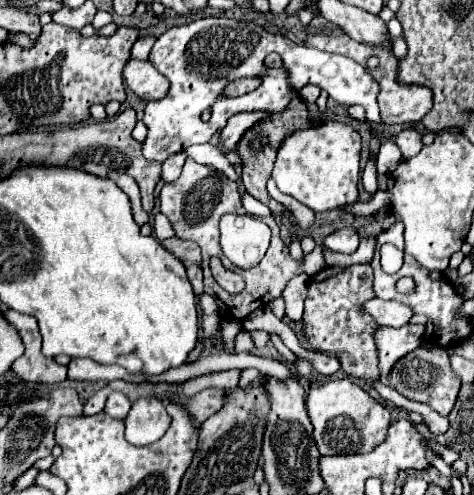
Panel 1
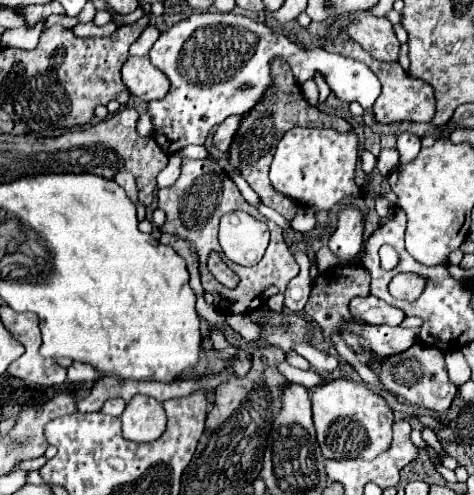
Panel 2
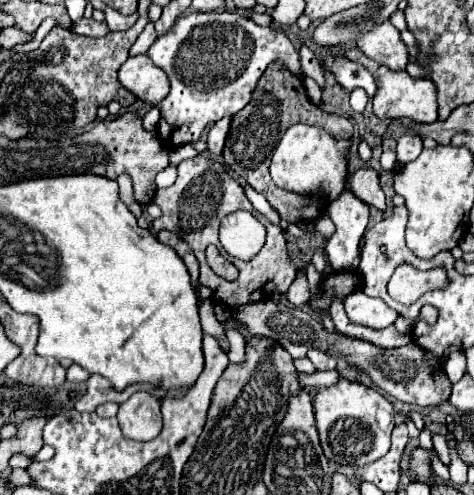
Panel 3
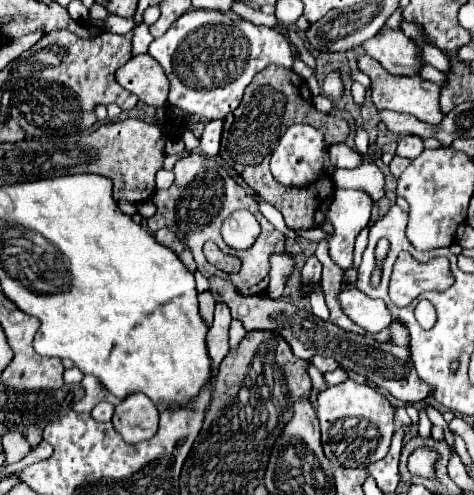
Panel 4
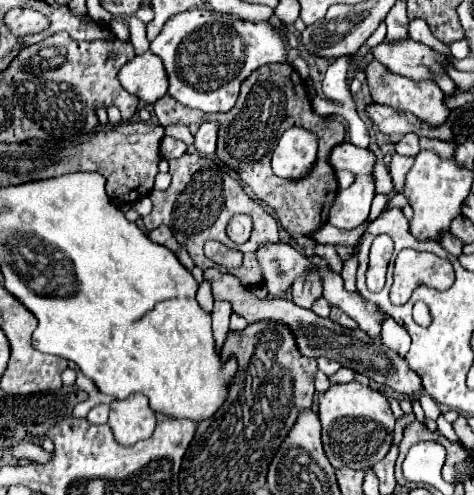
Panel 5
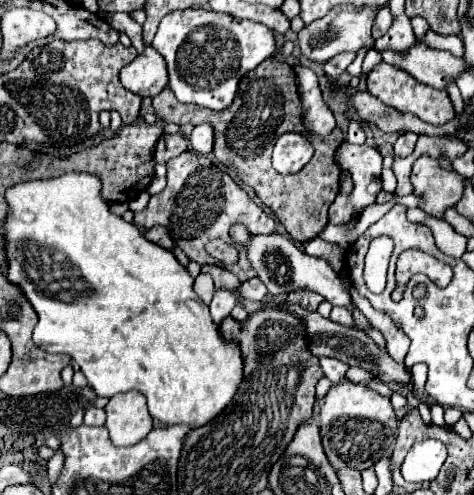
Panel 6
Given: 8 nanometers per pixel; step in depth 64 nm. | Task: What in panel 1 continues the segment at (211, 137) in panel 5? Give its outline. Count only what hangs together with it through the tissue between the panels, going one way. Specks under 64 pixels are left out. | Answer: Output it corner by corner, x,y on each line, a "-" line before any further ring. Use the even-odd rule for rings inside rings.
242,112
242,114
236,114
228,120
228,124
220,130
220,144
226,148
226,150
234,150
242,132
248,130
252,124
256,124
258,120
262,120
266,114
262,112

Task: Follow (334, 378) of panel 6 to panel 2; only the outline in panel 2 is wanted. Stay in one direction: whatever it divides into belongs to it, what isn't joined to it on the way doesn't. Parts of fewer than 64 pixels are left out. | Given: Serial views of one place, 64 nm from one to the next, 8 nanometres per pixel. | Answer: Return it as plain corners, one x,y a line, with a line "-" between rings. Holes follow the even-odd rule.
296,346
294,348
300,356
304,356
310,366
318,372
332,372
338,368
338,358
334,354
328,354
328,352
322,352
318,348
312,348
312,346

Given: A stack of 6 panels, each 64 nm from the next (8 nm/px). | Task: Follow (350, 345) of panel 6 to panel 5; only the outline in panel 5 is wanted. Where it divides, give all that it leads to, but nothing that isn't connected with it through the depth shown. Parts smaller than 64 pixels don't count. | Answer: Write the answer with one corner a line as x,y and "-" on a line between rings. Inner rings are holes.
218,268
204,270
204,278
212,280
214,298
216,300
230,300
234,312
244,316
248,322
276,320
276,322
288,324
292,328
292,332
296,332
296,342
300,344
300,352
304,352
304,356
310,356
310,358
320,358
320,356
334,358
340,364
356,370
358,374
368,376
376,384
390,386
392,390
404,392
404,394
414,394
414,392
418,392
422,388
422,382
420,382
418,374
414,370
410,370
406,360
400,358
394,350
386,348
380,340
372,340
366,332
344,328
344,326
332,322
330,318
320,318
312,310
296,306
288,298
262,298
260,300
260,298
252,296
252,292
248,292
248,288
234,274
224,274

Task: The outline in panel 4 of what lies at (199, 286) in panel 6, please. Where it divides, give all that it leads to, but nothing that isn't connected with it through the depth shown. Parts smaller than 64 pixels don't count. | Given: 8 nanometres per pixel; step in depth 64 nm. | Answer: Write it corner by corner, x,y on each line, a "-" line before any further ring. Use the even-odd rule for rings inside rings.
210,292
198,294
198,302
200,302
200,312
202,312
206,324
212,324
212,314
214,314
214,304
216,304
212,294

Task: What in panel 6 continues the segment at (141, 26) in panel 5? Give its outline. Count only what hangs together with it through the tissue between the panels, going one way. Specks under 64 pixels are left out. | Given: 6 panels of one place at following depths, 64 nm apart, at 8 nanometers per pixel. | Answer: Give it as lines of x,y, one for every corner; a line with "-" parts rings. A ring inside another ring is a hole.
110,12
106,20
108,20
108,24
110,24
114,30
128,34
130,40
132,40
132,46
134,46
138,52
144,50
144,42
142,42
142,36
140,36
140,24
136,24
128,14

